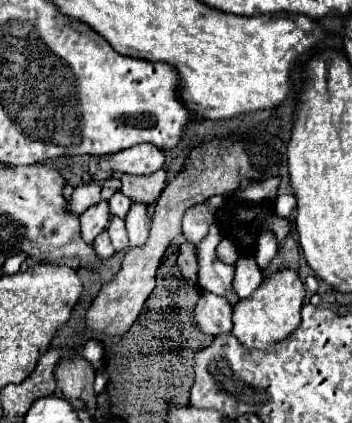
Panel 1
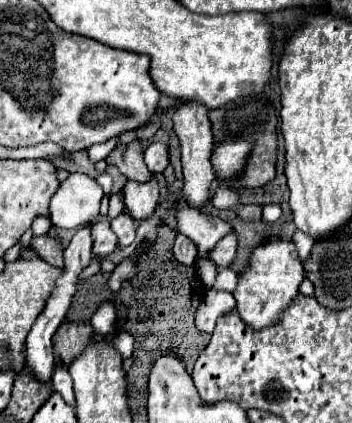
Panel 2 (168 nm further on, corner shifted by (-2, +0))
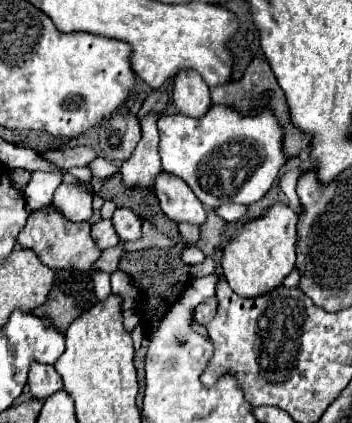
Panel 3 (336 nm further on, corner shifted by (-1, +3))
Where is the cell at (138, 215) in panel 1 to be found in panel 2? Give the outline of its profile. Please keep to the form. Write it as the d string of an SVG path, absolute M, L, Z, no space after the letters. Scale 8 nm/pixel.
M155 173L145 183L127 179L123 191L125 191L125 205L135 221L143 221L143 219L151 217L151 213L155 211L155 205L159 201L159 183L157 183Z

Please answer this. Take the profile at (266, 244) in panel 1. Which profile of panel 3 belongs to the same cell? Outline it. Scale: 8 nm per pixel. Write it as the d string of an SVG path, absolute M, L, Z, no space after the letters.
M214 106L200 120L172 114L158 120L162 168L186 180L198 200L210 210L222 204L252 204L260 200L284 164L280 156L280 124L272 112L240 116L228 106Z

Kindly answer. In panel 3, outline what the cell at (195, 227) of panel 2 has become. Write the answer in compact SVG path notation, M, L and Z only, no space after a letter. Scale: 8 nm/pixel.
M162 172L154 182L156 196L160 200L162 212L174 222L188 222L202 226L206 222L206 208L200 204L192 188L178 176Z

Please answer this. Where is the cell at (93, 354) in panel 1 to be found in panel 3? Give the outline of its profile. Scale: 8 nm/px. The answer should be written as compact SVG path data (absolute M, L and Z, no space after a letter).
M106 272L94 274L94 294L98 300L106 300L110 296L110 274Z

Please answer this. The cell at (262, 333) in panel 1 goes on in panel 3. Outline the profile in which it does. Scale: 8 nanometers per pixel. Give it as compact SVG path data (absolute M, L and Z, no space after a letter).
M276 202L262 218L246 222L244 228L224 246L222 270L230 288L238 296L258 298L282 286L296 262L296 222L298 216L286 204Z

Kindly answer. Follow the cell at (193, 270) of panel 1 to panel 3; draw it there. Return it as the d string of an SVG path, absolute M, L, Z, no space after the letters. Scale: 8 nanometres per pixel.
M182 222L182 224L178 226L178 230L180 230L180 236L184 238L186 246L194 246L194 244L198 242L198 238L200 238L200 228L198 228L198 226L192 226L192 224Z

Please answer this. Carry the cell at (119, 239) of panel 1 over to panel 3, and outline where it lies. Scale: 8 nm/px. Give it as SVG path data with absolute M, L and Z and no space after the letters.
M116 208L114 216L112 216L112 224L114 224L114 228L116 228L122 242L134 242L134 240L140 238L142 222L132 210Z

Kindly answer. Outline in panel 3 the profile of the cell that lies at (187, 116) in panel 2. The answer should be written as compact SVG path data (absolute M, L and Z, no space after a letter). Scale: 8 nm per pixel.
M184 72L184 76L176 76L172 100L174 100L176 112L190 118L204 116L212 104L210 90L204 84L204 80L196 76L196 72Z

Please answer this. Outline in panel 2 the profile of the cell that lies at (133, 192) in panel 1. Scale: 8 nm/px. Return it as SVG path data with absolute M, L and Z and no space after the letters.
M139 139L131 141L129 145L117 145L109 155L107 155L107 165L117 167L127 179L133 181L147 181L151 171L145 167L143 161L143 145Z

